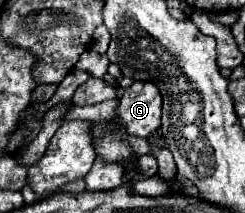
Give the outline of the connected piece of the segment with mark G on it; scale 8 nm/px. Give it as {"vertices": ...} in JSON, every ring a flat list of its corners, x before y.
{"vertices":[[133,82,125,88,117,106,117,120,127,134,151,138,161,124,161,96,151,82]]}

